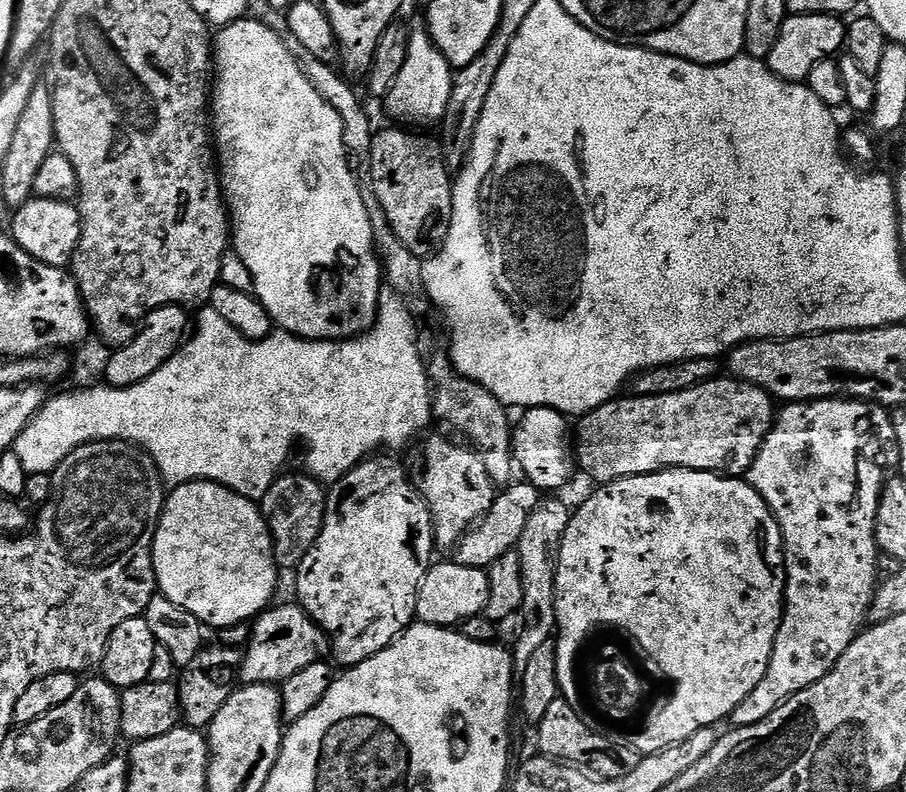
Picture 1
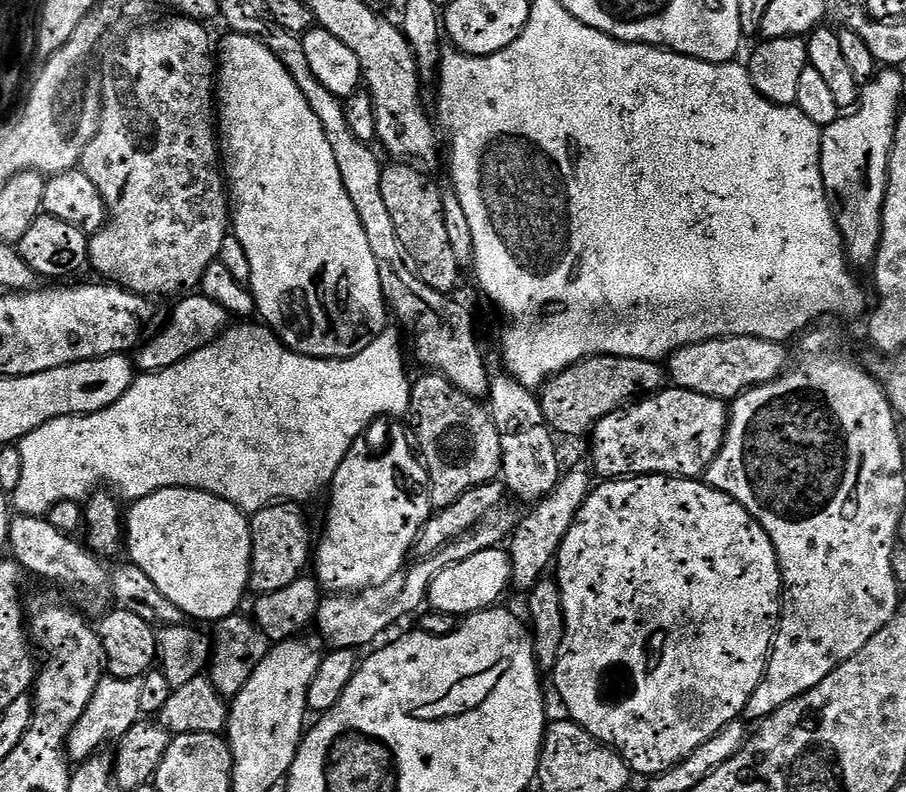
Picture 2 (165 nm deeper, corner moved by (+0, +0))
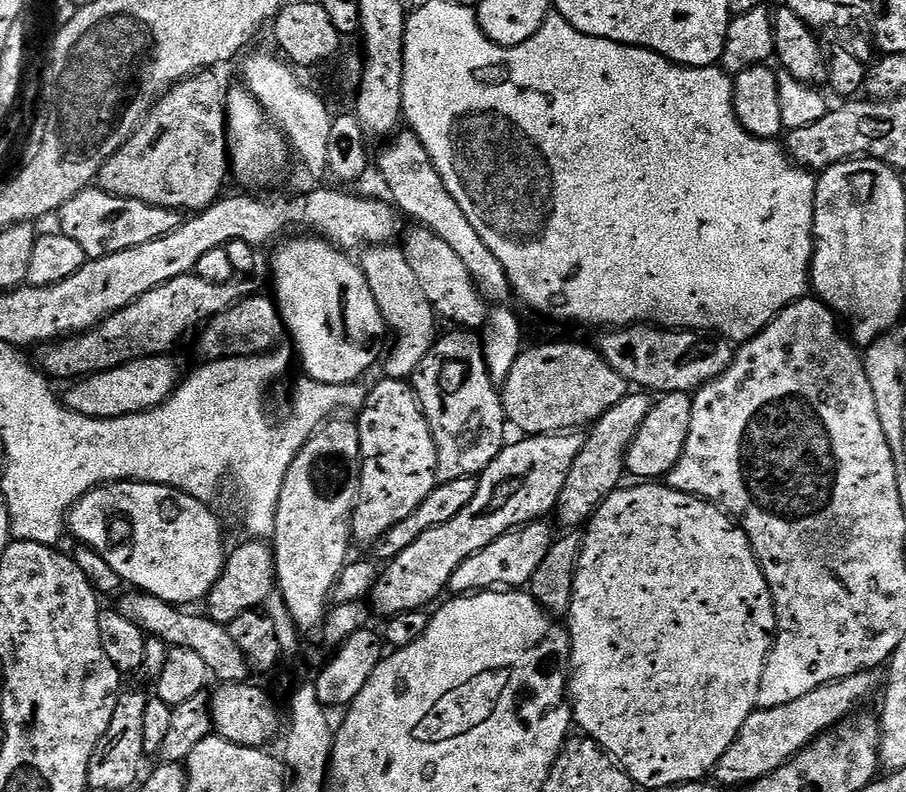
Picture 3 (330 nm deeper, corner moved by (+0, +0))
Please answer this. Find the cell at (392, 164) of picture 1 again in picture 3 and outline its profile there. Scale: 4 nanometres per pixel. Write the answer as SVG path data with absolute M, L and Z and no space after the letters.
M412 226L404 236L402 247L406 254L406 262L410 262L414 274L418 274L418 282L422 282L422 290L436 311L437 317L441 321L449 320L452 323L449 325L459 326L464 330L483 329L488 322L490 304L480 297L481 289L472 279L470 270L466 270L462 258L454 254L453 248L442 242L438 234L423 226Z

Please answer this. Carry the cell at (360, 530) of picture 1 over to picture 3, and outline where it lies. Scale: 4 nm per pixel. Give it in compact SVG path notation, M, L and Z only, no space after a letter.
M380 378L367 393L366 407L358 420L363 425L360 428L360 497L356 499L350 527L352 540L368 546L382 538L390 526L414 514L436 489L438 450L415 387L407 380Z

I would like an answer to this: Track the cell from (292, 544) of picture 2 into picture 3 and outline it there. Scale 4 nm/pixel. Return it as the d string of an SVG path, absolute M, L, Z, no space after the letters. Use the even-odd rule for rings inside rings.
M260 538L245 539L245 544L240 544L236 549L227 553L224 569L214 582L212 589L206 597L207 615L214 622L227 626L238 618L238 614L250 612L264 606L264 603L273 599L277 591L276 583L276 553L271 543ZM264 543L264 544L263 544Z

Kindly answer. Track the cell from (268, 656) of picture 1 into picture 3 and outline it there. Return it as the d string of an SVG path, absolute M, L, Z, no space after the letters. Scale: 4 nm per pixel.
M569 430L546 436L524 436L517 444L505 443L498 458L494 458L494 462L490 462L485 472L480 473L478 494L470 498L470 503L454 518L450 518L450 522L442 522L442 526L426 530L422 538L417 538L410 546L406 546L406 550L402 550L402 554L398 554L383 565L381 574L370 591L370 607L373 613L380 615L381 612L384 618L391 618L403 612L427 609L427 604L431 600L439 601L445 595L454 570L458 570L458 566L462 566L466 558L478 554L478 550L490 546L490 542L502 538L502 534L547 517L544 515L547 512L549 515L555 509L562 494L562 486L566 486L566 474L570 474L570 466L574 466L574 458L578 458L584 445L584 438L583 431Z

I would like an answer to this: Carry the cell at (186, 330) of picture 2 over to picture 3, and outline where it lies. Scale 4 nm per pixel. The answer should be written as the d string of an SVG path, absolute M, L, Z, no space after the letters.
M248 294L222 314L207 321L200 334L200 352L205 361L210 361L225 360L228 356L257 356L260 352L273 351L283 341L280 339L285 339L286 329L271 295Z

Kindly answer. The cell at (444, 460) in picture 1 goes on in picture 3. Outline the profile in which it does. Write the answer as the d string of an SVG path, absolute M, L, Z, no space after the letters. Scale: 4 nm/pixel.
M448 330L433 344L430 354L422 358L422 366L418 366L414 377L416 397L432 427L432 437L438 450L438 466L436 467L436 479L443 482L454 478L466 478L467 476L479 477L481 472L498 458L503 450L506 437L504 437L504 424L506 428L506 417L504 415L504 402L498 391L497 381L493 380L488 372L484 361L484 346L479 339L476 340L471 331Z

